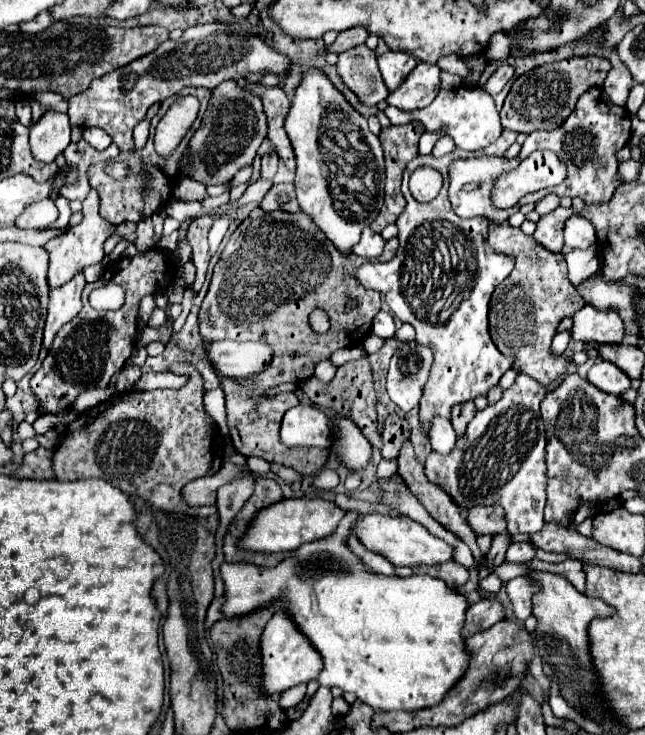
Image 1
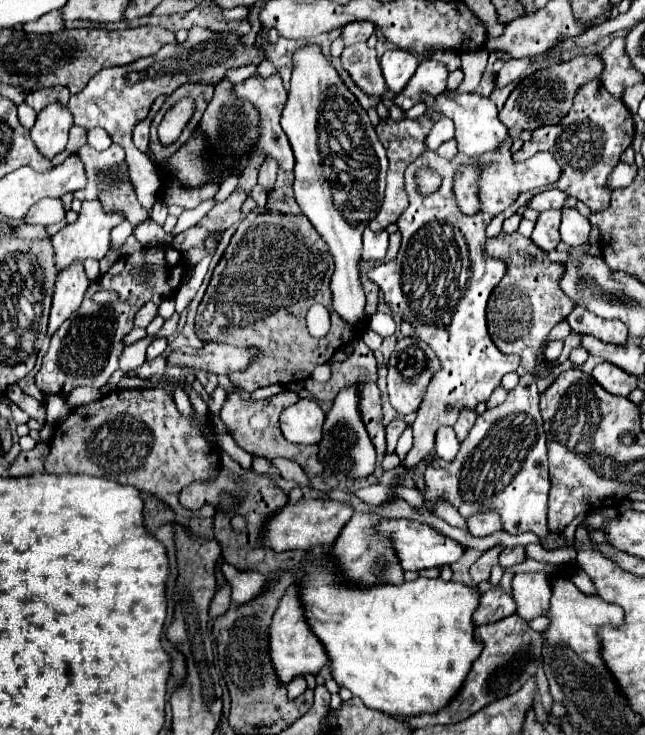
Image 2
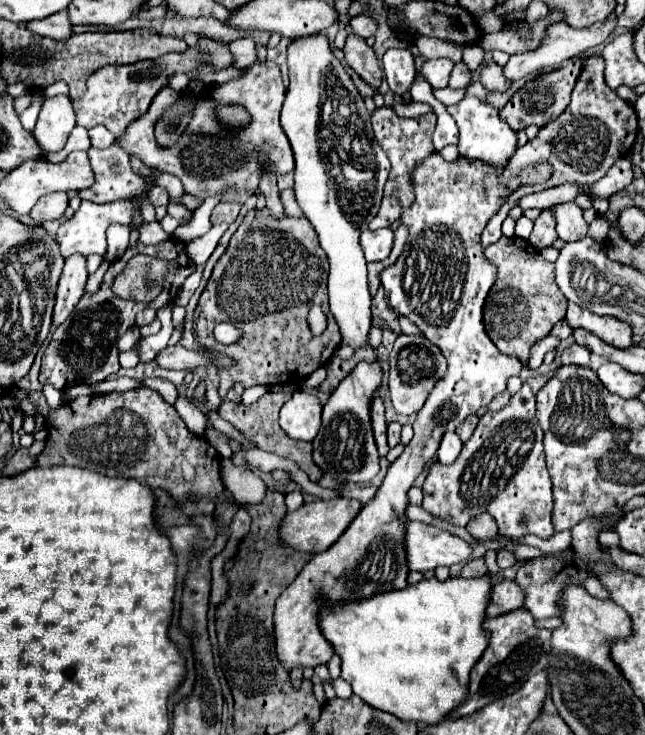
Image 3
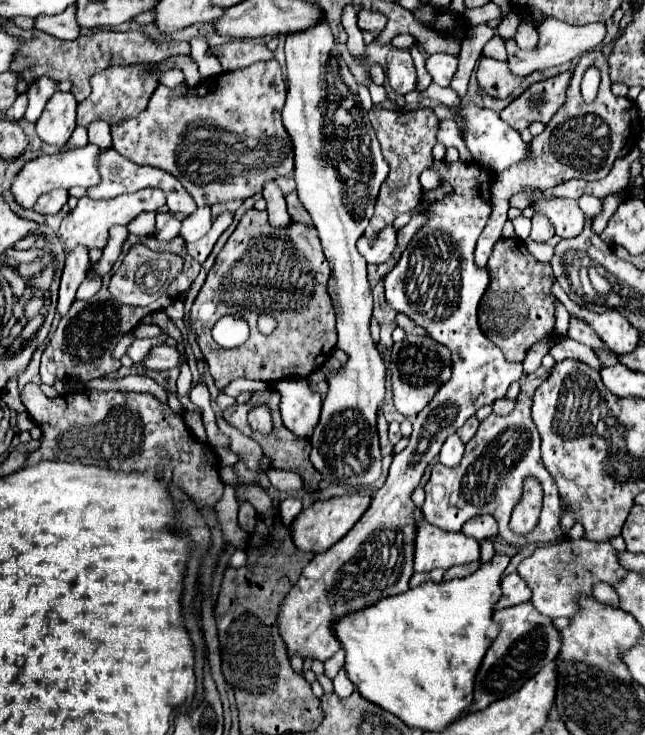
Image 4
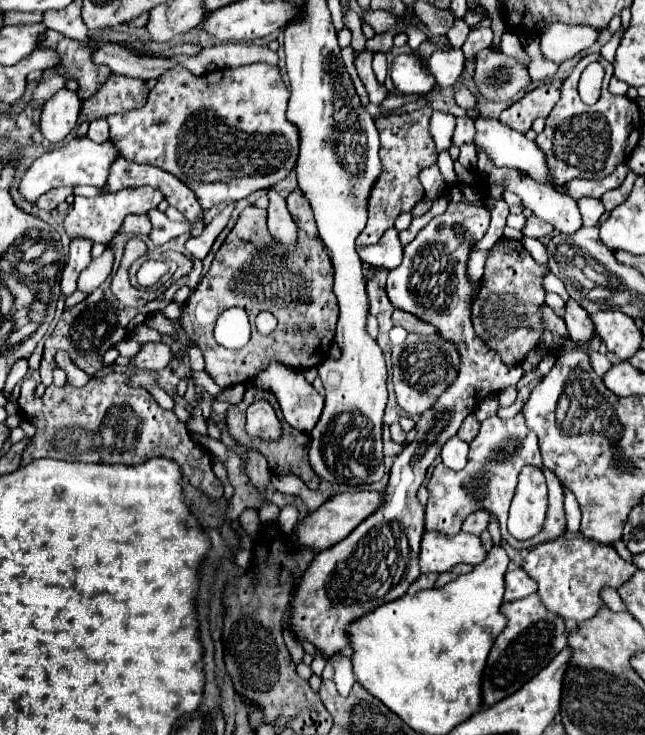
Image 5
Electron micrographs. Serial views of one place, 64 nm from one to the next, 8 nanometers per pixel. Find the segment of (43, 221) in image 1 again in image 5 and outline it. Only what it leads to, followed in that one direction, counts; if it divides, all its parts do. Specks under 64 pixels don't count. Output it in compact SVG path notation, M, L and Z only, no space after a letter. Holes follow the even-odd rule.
M56 188L56 190L50 190L50 192L46 192L44 196L40 196L40 198L36 200L36 204L38 204L40 208L44 208L44 210L54 210L60 202L64 202L68 196L72 196L72 190L74 190L74 188Z

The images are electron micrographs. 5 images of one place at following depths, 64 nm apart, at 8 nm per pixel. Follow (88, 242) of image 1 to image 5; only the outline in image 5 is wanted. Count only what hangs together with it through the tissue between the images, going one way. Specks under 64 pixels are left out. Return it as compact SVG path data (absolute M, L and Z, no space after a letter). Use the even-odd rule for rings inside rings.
M148 186L124 188L124 190L118 190L114 194L104 194L104 196L98 196L98 198L74 196L74 206L72 206L72 212L64 220L64 228L66 228L66 232L68 232L70 238L84 236L84 238L88 238L92 242L108 244L116 236L122 220L128 214L146 214L150 208L156 208L162 198L164 196L162 196L160 190L148 188Z

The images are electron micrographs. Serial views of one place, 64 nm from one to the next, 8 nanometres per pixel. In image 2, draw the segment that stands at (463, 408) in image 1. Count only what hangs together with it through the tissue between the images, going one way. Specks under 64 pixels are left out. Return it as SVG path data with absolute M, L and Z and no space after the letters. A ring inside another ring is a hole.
M464 412L464 416L460 416L460 420L454 424L454 432L458 436L458 440L464 440L468 436L468 430L472 428L472 424L476 422L476 412Z

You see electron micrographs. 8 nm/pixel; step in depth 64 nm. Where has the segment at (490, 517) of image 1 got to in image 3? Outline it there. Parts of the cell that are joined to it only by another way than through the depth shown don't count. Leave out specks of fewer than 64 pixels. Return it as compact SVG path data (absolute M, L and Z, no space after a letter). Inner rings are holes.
M480 514L480 516L474 516L468 524L466 524L466 530L470 536L474 536L476 540L480 542L486 542L486 540L492 540L494 536L498 536L498 526L496 526L496 520L488 514Z

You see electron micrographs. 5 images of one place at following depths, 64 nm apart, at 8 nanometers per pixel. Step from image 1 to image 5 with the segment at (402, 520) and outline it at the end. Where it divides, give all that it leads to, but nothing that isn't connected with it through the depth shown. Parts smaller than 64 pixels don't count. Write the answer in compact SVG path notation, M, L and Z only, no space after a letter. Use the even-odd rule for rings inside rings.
M430 530L424 532L420 550L420 568L424 574L442 574L460 562L476 566L484 558L482 540L474 534L458 532L456 536L440 536Z

